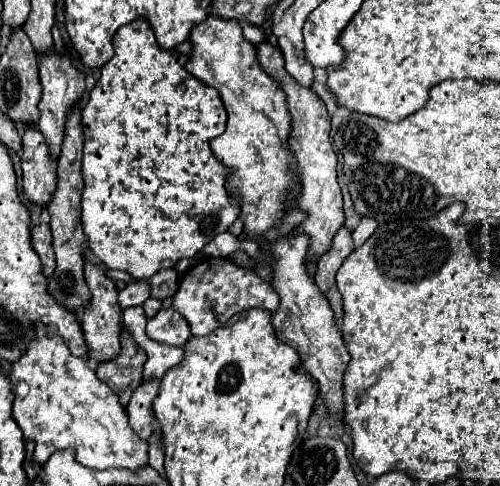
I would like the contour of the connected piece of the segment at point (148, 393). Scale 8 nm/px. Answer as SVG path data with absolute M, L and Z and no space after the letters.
M150 379L144 381L134 393L132 399L128 403L128 417L130 417L130 427L136 435L140 435L142 439L148 439L154 431L152 427L152 401L156 397L160 379Z

